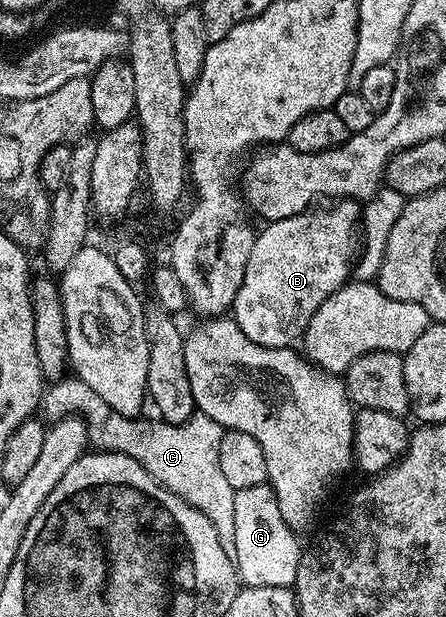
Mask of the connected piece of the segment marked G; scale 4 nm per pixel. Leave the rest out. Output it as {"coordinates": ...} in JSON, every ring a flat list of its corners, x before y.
{"coordinates":[[262,485,240,488,234,494,236,521,236,554,232,558,238,579,245,587,280,586,290,588,296,578,302,557,299,538,280,514,279,503,272,489]]}

